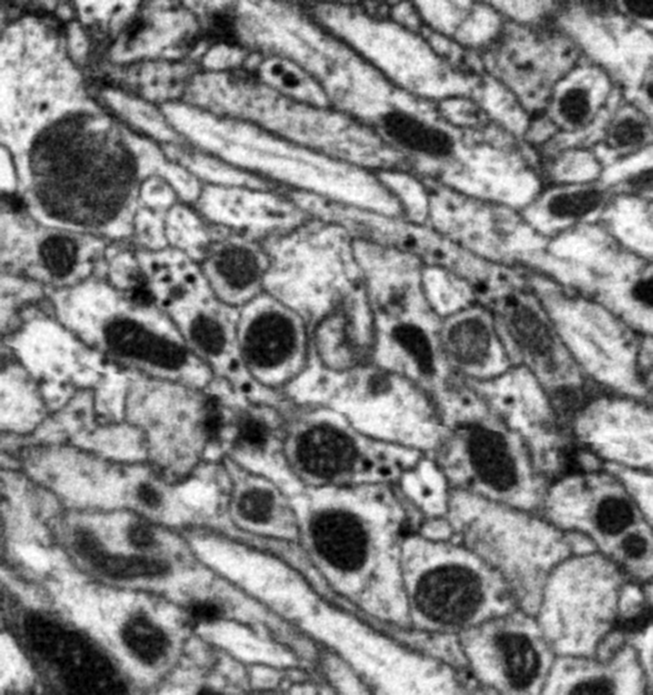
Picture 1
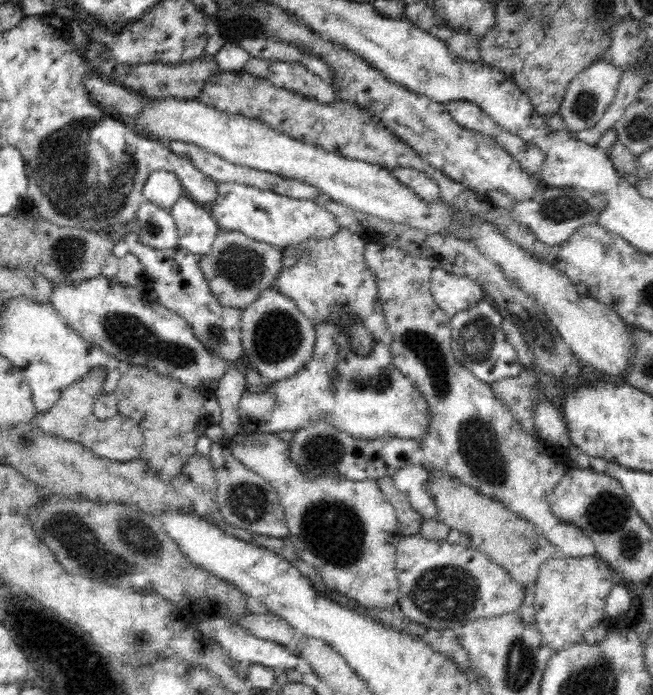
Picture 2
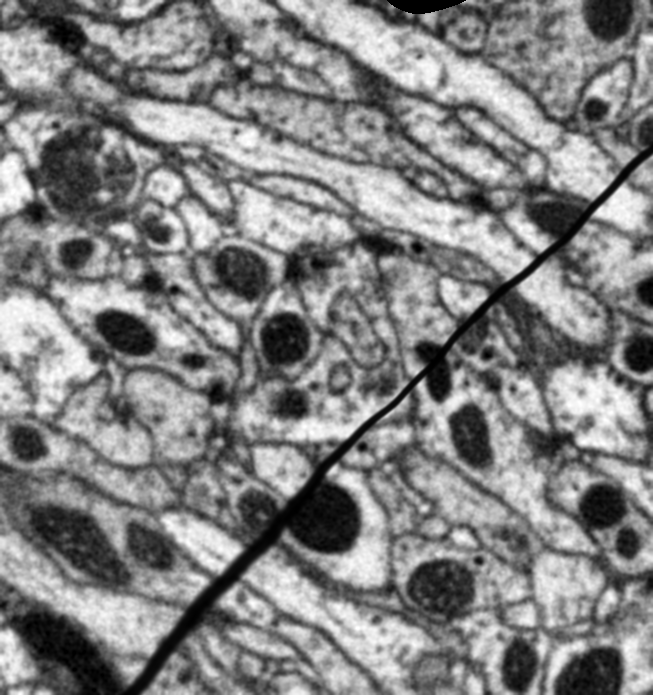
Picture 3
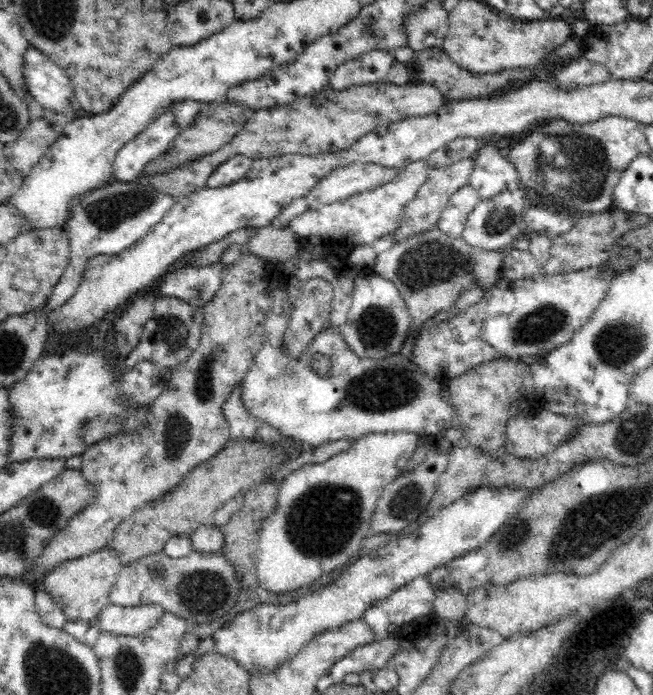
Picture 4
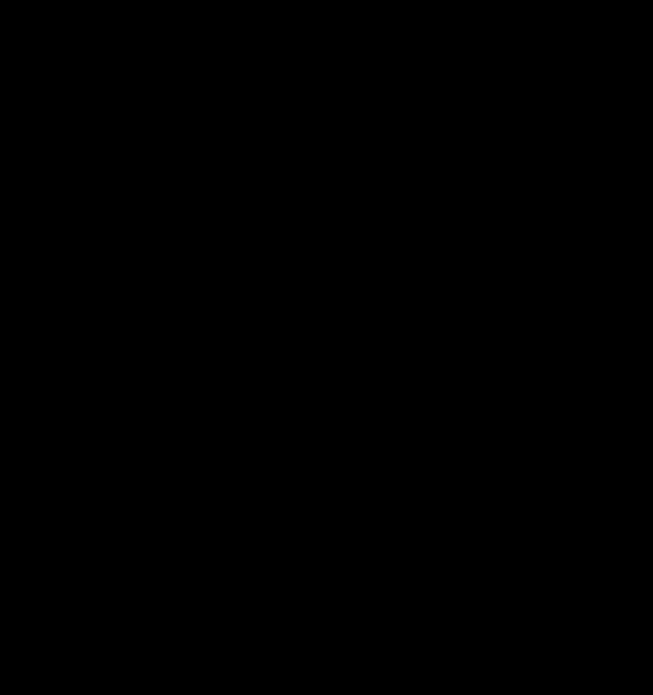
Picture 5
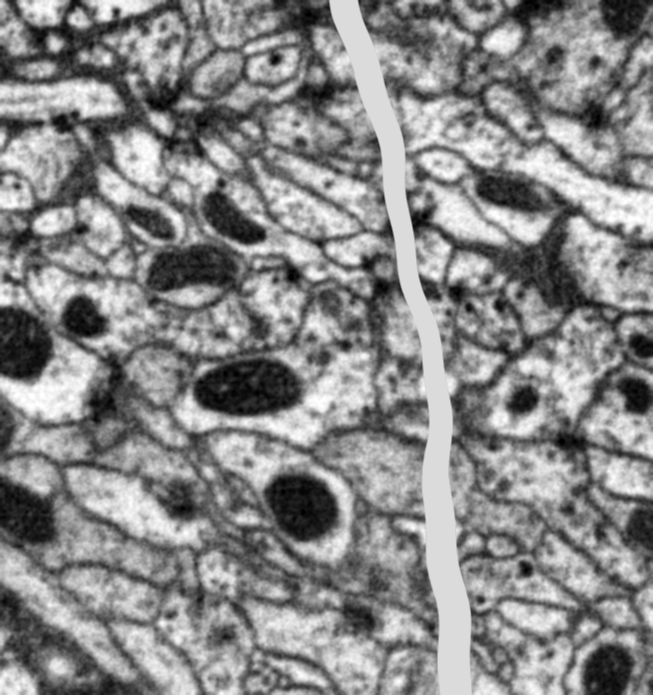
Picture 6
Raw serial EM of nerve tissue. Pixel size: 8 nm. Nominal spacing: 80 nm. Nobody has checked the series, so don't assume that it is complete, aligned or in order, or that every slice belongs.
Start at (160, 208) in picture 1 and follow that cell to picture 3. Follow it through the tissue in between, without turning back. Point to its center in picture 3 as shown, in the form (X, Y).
(166, 186)

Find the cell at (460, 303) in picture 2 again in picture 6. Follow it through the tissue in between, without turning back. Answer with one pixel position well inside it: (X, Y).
(469, 274)

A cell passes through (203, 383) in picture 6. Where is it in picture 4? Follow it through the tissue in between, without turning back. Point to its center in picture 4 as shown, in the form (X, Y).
(361, 397)

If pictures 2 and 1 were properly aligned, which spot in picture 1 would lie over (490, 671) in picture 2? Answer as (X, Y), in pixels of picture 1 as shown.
(497, 672)

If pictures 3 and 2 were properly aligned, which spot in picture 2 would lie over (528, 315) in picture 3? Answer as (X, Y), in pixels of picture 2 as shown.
(536, 323)

